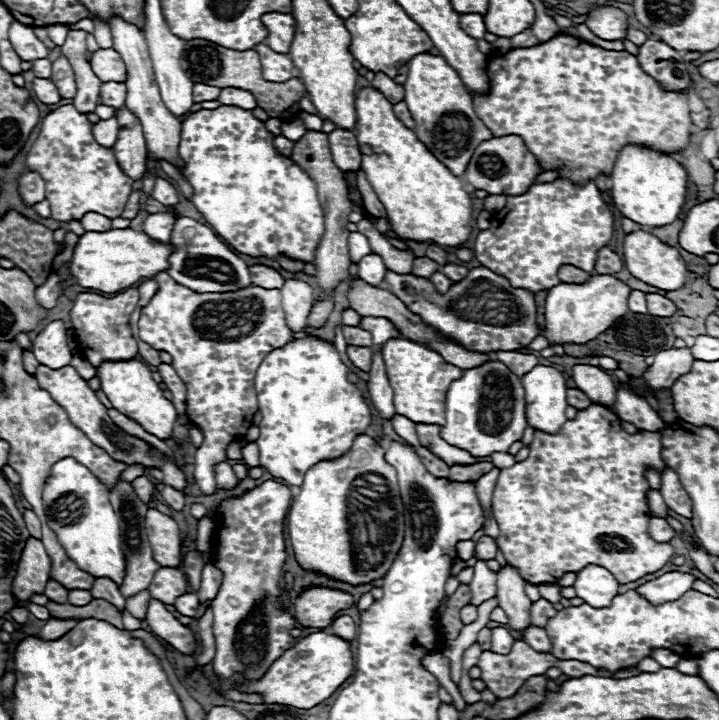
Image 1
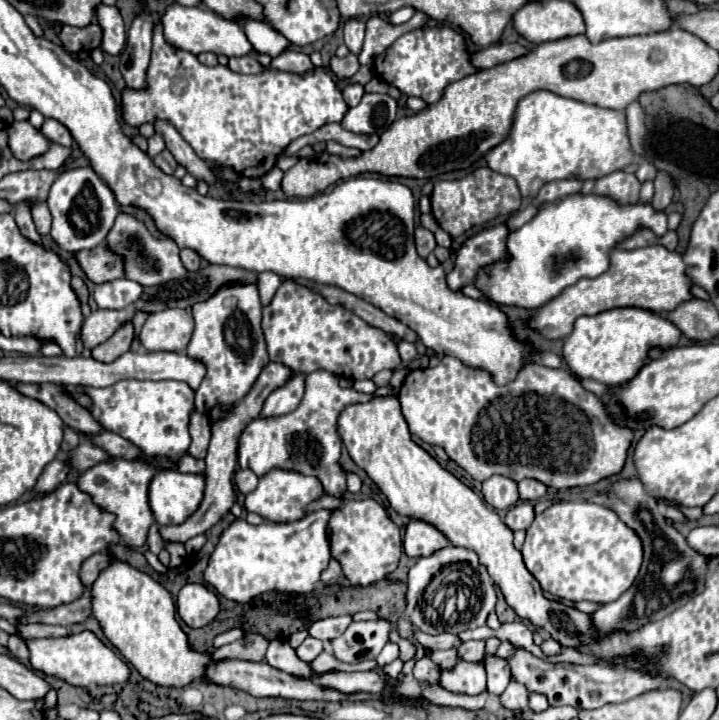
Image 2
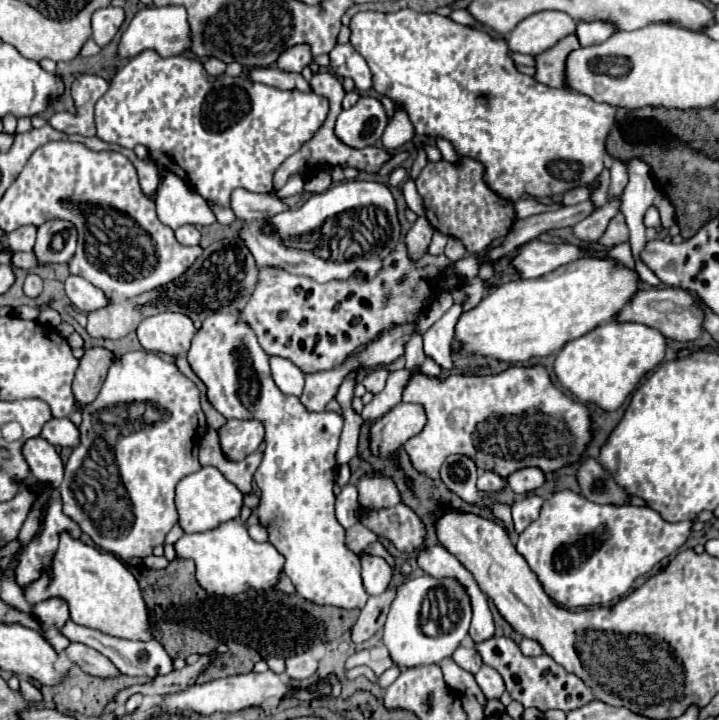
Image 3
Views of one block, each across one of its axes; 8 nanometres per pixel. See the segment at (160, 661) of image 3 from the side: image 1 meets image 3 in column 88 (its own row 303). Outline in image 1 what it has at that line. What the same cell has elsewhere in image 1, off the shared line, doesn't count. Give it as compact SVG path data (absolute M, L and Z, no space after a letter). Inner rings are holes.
M632 290L630 292L630 300L628 300L628 308L630 308L630 312L638 312L638 314L648 312L648 308L646 308L646 294L640 292L640 290Z

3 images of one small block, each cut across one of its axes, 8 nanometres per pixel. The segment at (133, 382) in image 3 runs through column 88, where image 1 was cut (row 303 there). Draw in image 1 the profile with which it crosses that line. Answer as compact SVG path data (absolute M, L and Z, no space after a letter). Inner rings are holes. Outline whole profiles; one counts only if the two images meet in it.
M486 266L472 268L468 276L452 284L446 294L440 294L428 278L398 274L392 270L386 272L384 286L388 292L398 296L410 312L420 316L424 324L472 352L490 354L498 350L522 350L540 334L534 294L530 290L510 286L508 278Z

